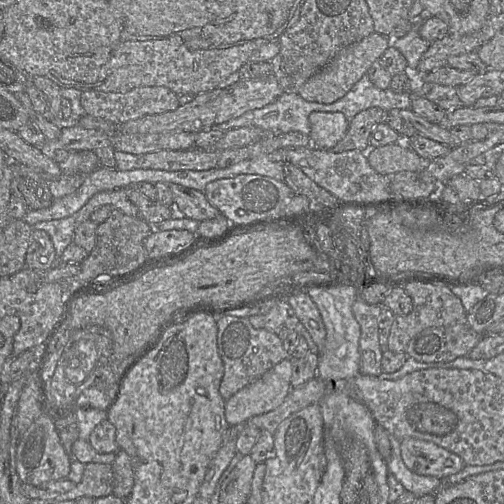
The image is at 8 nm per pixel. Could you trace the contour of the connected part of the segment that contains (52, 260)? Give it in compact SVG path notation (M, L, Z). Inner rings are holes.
M33 230L25 257L25 267L35 272L46 272L56 265L56 255L49 235Z

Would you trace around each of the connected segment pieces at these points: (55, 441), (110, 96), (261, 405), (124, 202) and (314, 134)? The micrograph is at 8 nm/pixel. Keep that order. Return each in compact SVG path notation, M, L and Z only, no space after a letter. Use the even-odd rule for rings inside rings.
M44 411L21 437L16 449L16 471L20 481L32 486L41 486L50 481L67 479L71 457L66 453L53 417Z
M142 86L126 93L88 90L81 93L80 102L87 115L108 120L114 124L123 124L146 115L174 111L183 104L181 96L163 86Z
M286 358L256 381L234 394L225 404L225 417L230 426L277 409L292 389L292 363Z
M125 189L103 191L90 198L85 206L74 215L75 231L82 222L89 220L94 210L104 205L112 206L113 209L118 209L125 215L140 217L137 207L129 201Z
M312 112L309 116L311 145L323 150L332 149L346 135L349 122L341 112Z

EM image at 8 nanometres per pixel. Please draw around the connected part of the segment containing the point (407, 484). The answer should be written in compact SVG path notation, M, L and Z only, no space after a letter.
M390 434L390 441L392 453L387 462L389 473L393 474L405 490L417 497L438 492L442 481L433 476L421 476L410 471L401 457L401 440Z

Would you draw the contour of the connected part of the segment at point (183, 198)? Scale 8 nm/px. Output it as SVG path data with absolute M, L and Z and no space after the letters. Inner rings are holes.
M167 184L173 194L176 211L182 212L187 218L201 222L213 219L220 214L203 192L179 184Z

